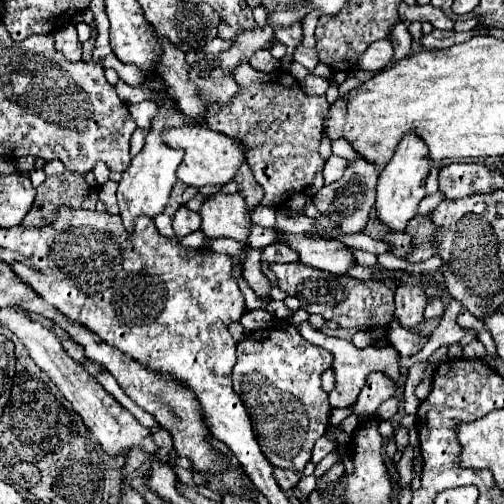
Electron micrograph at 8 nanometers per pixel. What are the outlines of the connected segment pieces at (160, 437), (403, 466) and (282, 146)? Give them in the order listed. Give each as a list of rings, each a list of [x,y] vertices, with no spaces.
[[[159,428],[157,432],[153,432],[153,442],[159,446],[157,454],[161,462],[169,462],[169,454],[173,450],[173,438],[169,436],[169,432],[165,428]]]
[[[409,447],[397,464],[397,470],[400,476],[401,489],[405,488],[405,486],[408,486],[413,479],[411,466],[413,453],[416,449],[417,447]]]
[[[245,62],[245,66],[237,68],[237,82],[241,82],[239,98],[221,110],[211,106],[207,110],[207,126],[245,142],[247,164],[265,190],[261,204],[275,208],[303,192],[315,174],[323,170],[325,160],[319,154],[319,142],[329,104],[325,96],[307,96],[299,82],[283,68],[259,72]]]

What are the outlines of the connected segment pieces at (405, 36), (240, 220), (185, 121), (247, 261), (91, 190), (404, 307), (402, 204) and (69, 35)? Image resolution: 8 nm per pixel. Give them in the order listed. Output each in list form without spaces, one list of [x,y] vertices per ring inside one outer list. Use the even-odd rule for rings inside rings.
[[[399,22],[397,26],[395,26],[395,30],[393,30],[393,40],[391,40],[391,44],[393,44],[394,54],[393,58],[391,58],[391,64],[393,62],[399,62],[401,58],[405,58],[409,52],[411,52],[411,34],[409,34],[409,30],[407,30],[407,26],[403,24],[403,22]]]
[[[213,194],[205,200],[199,214],[203,218],[201,230],[207,238],[231,238],[237,242],[247,242],[253,222],[241,194]]]
[[[165,100],[163,106],[159,106],[159,112],[151,118],[151,128],[147,132],[145,138],[145,146],[141,148],[141,152],[131,160],[131,166],[123,172],[123,178],[119,182],[119,190],[117,190],[117,202],[119,202],[119,214],[123,218],[123,226],[127,226],[127,230],[133,230],[133,220],[141,214],[155,218],[157,214],[163,212],[167,200],[169,200],[169,192],[173,188],[173,184],[177,182],[177,166],[183,160],[183,150],[173,150],[171,146],[167,146],[163,142],[163,132],[169,128],[177,128],[177,126],[197,126],[199,120],[191,118],[187,114],[183,114],[177,106],[175,100]]]
[[[248,246],[243,260],[243,278],[247,280],[247,284],[255,290],[255,294],[269,294],[269,286],[267,286],[267,278],[261,272],[261,254],[263,248],[252,248]]]
[[[65,170],[63,174],[49,176],[39,188],[29,214],[23,218],[21,226],[45,226],[53,220],[53,210],[57,206],[69,208],[95,208],[99,184],[91,174],[79,174]]]
[[[421,282],[413,284],[401,284],[395,290],[395,316],[405,328],[415,328],[419,322],[423,322],[423,310],[425,310],[425,286]]]
[[[407,132],[401,142],[397,144],[393,158],[385,164],[383,172],[379,174],[377,184],[377,216],[381,222],[387,224],[391,230],[405,230],[407,222],[417,214],[417,204],[425,196],[425,178],[433,166],[433,160],[429,158],[427,144],[417,136],[417,132]]]
[[[67,24],[61,30],[55,32],[55,48],[61,52],[69,62],[79,62],[81,60],[81,42],[77,38],[75,26]]]

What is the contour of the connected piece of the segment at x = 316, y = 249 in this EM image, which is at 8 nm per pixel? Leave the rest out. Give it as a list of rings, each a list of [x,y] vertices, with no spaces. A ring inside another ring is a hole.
[[[279,234],[277,240],[289,242],[299,252],[299,262],[331,274],[347,274],[357,262],[353,252],[339,240],[315,240],[305,234]]]

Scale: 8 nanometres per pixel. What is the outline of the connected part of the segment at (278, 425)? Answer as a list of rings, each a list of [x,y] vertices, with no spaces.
[[[295,310],[291,320],[283,328],[263,328],[247,334],[245,340],[237,342],[237,364],[233,366],[233,390],[243,400],[247,414],[251,416],[255,438],[261,446],[261,452],[277,468],[303,470],[311,460],[311,450],[317,438],[321,438],[329,426],[327,418],[331,412],[327,392],[321,386],[321,374],[333,366],[333,354],[325,348],[319,348],[307,342],[299,334],[299,324],[305,322],[309,314],[305,310]]]

